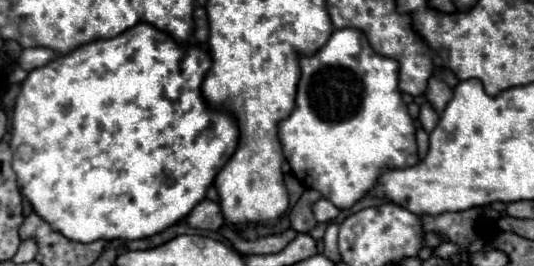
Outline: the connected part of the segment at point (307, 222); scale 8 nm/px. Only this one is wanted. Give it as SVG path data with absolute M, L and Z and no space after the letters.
M307 189L301 199L297 201L297 205L291 209L291 227L299 233L309 233L315 225L317 225L317 219L311 211L313 203L321 199L321 193L315 191L315 189Z

